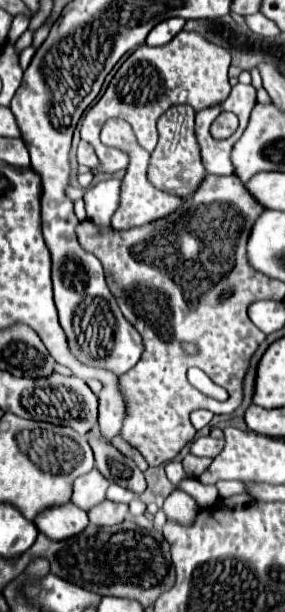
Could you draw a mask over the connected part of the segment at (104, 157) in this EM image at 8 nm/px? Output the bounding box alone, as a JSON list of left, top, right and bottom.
[80,31,230,173]

